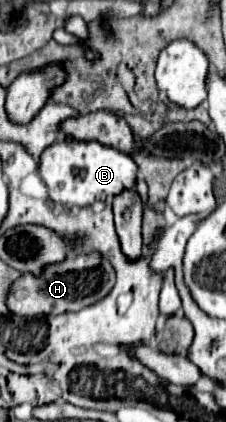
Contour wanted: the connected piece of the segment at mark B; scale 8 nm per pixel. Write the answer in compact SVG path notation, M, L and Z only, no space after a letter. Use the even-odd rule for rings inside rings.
M72 138L50 144L38 160L38 176L46 184L50 202L56 208L84 208L96 200L118 196L122 190L132 190L136 186L136 172L138 166L130 154L100 142L76 142Z

